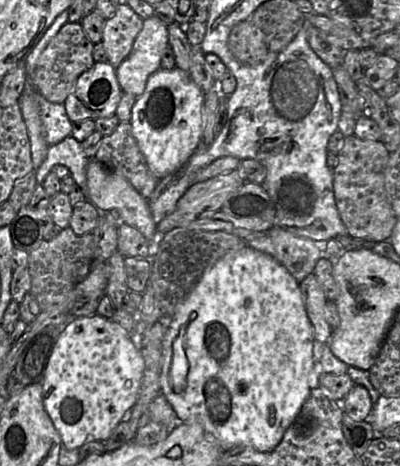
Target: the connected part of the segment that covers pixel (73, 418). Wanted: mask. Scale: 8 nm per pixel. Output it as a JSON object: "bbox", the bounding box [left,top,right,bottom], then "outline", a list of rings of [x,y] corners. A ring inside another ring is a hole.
{"bbox":[43,313,144,450],"outline":[[[97,313],[77,317],[66,325],[51,353],[43,380],[43,405],[68,450],[80,448],[90,441],[106,441],[121,422],[123,414],[137,399],[144,371],[144,359],[123,328]]]}

